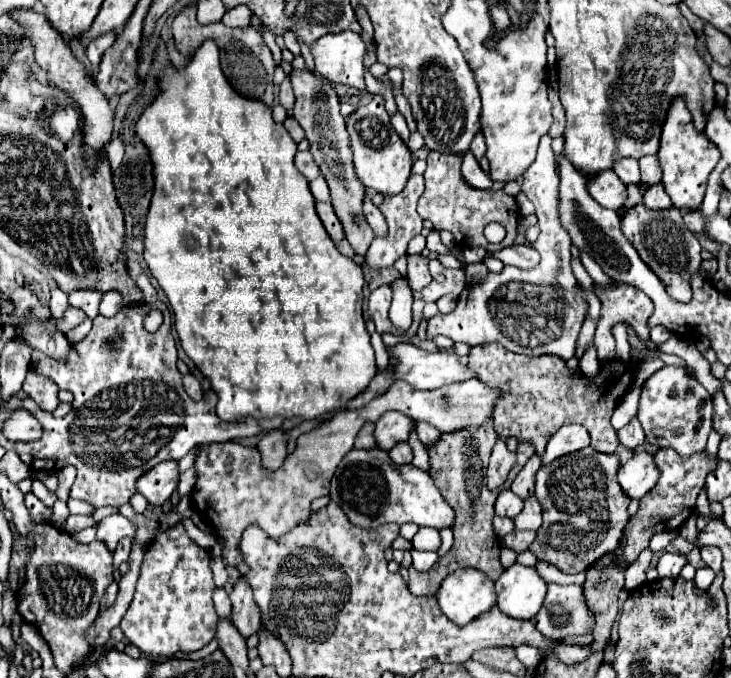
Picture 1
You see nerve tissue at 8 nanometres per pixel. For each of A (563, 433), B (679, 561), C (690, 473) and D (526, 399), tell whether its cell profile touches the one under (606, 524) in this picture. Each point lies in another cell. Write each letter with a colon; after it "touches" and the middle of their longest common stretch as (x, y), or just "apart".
A: touches (565, 455)
B: apart
C: touches (623, 529)
D: touches (600, 451)

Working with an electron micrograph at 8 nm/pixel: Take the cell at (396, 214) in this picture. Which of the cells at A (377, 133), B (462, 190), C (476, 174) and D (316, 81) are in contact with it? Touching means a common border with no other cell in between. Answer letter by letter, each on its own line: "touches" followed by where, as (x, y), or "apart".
A: touches (401, 189)
B: touches (418, 200)
C: apart
D: touches (368, 246)

